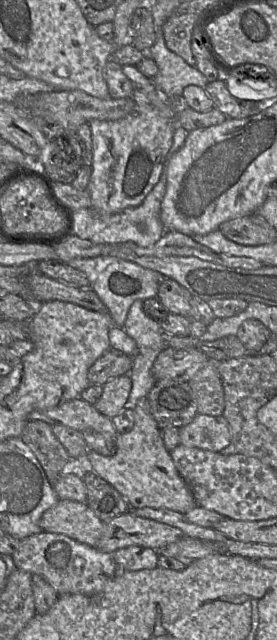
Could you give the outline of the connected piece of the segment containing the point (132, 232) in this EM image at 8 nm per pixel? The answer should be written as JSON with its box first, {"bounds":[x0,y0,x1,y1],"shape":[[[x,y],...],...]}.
{"bounds":[72,127,189,248],"shape":[[[182,127],[175,129],[173,144],[168,153],[160,181],[140,206],[127,208],[116,214],[98,212],[93,208],[72,209],[73,235],[90,240],[96,244],[134,242],[145,248],[154,246],[166,233],[165,226],[161,221],[161,207],[167,187],[167,164],[169,159],[182,148],[188,133],[189,132]]]}

